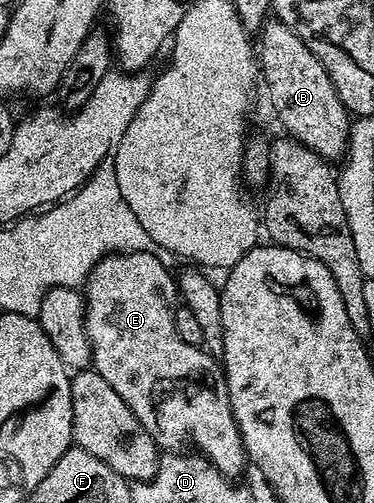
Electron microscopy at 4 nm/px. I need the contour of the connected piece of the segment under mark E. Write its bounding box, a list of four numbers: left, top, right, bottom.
[85,250,249,477]

